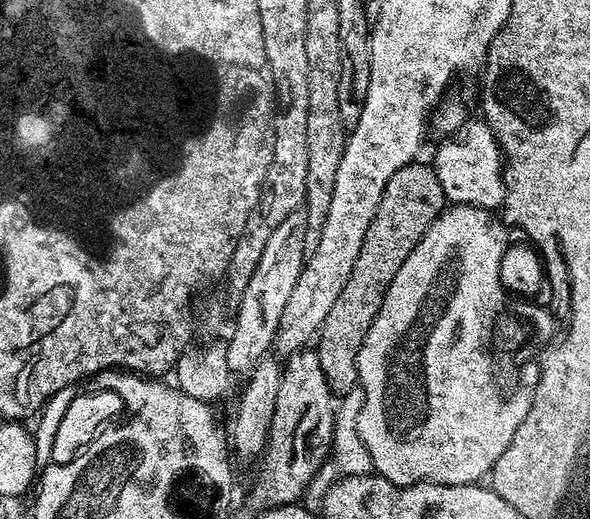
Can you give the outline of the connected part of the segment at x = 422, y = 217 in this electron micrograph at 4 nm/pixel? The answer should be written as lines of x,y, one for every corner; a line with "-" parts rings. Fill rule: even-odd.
420,163
402,166
402,170
395,172
394,178
386,182
386,190
374,214
374,222
370,222
362,250
358,250
358,262
354,262
354,270
350,270
346,286
342,286
334,307
330,314
326,314
326,322
322,322
320,327
314,347
318,362
322,362
322,374
326,374
326,382
333,394
348,392
357,387
356,359
366,330
370,330
382,306
382,298
390,282
394,282
394,274
402,270
402,262
410,258
410,250
418,246
426,230
446,207
444,191
436,177
435,167
431,163

